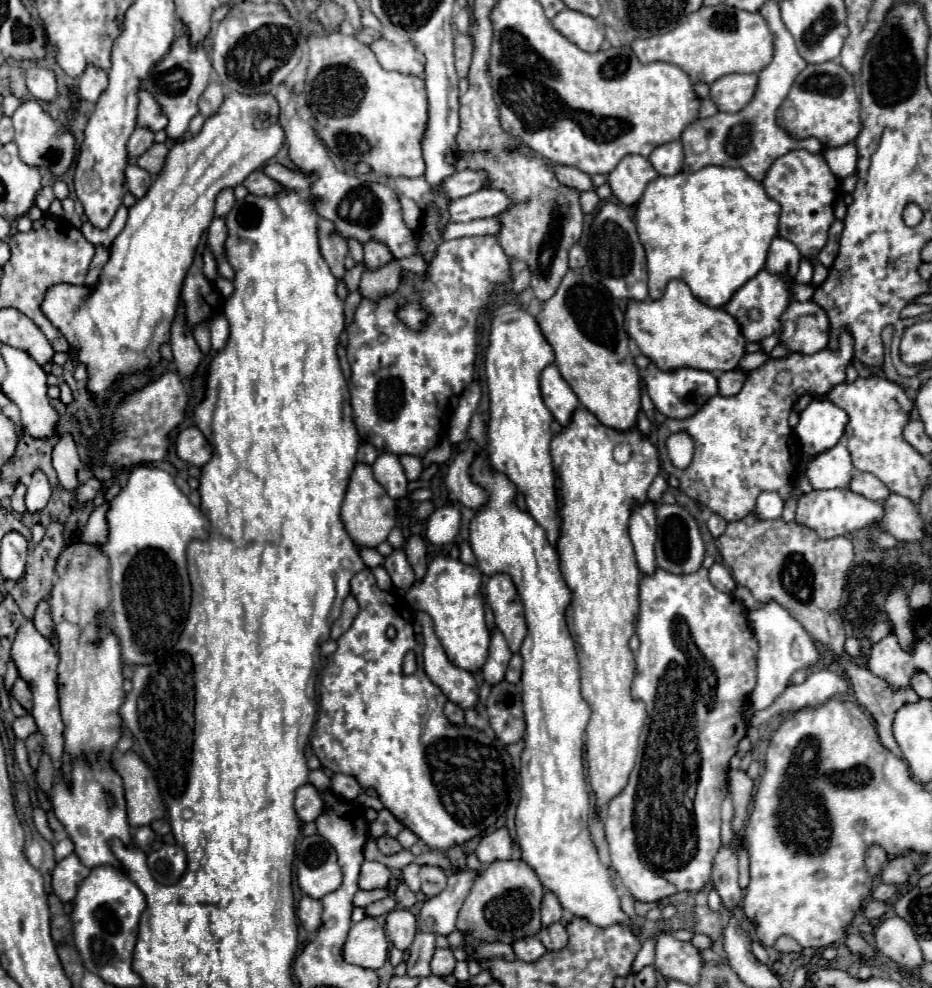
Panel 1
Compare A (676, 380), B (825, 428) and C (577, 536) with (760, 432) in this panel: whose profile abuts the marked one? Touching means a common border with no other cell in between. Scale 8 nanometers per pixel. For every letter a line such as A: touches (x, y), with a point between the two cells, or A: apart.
A: touches (694, 412)
B: touches (797, 442)
C: touches (658, 457)

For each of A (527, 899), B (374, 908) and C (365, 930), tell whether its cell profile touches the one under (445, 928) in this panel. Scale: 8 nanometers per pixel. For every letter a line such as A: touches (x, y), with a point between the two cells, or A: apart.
A: touches (464, 900)
B: apart
C: apart

